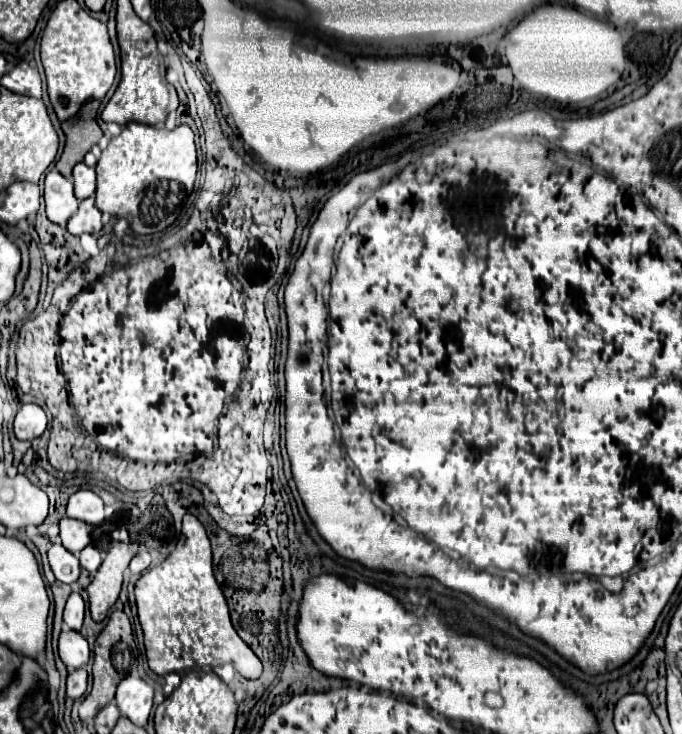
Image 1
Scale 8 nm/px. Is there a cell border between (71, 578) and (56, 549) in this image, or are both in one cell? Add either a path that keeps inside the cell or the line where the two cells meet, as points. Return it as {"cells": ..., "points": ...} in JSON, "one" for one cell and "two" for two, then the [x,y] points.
{"cells":"one","points":[[60,575]]}

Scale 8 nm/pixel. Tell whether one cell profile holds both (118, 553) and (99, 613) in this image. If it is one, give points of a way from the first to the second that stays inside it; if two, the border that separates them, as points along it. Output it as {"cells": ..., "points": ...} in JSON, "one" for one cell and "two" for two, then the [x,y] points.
{"cells":"one","points":[[110,583]]}

